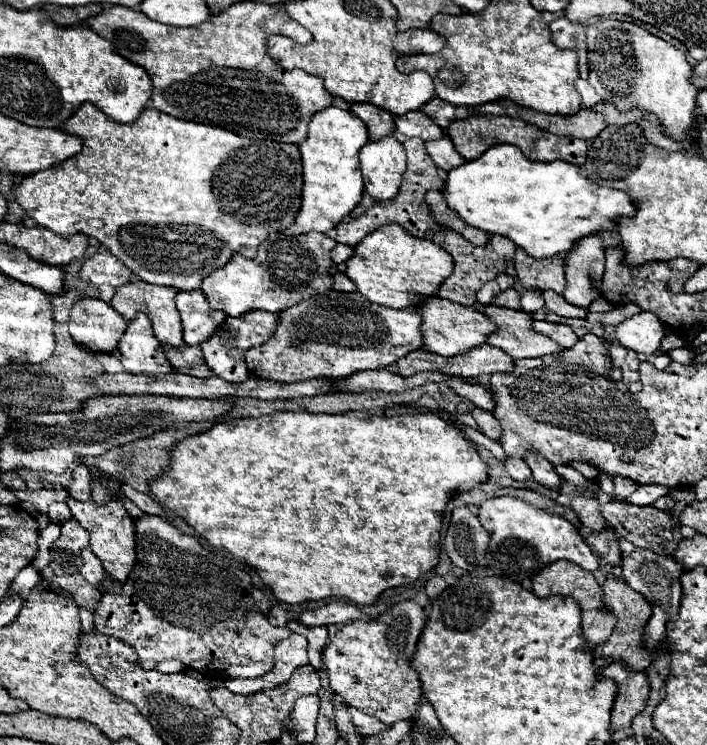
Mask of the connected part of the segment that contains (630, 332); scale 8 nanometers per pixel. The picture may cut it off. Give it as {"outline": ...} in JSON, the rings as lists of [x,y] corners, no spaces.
{"outline":[[[642,311],[636,313],[634,317],[622,321],[616,327],[616,339],[636,351],[636,353],[644,353],[644,355],[652,355],[660,349],[660,341],[664,337],[664,329],[658,317],[654,317],[654,313]]]}

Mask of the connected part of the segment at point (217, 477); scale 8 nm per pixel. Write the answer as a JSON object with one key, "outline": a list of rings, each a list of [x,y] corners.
{"outline":[[[286,411],[258,419],[230,419],[230,423],[218,421],[208,431],[190,435],[174,443],[168,455],[170,455],[170,469],[148,483],[152,495],[162,503],[162,507],[176,513],[182,521],[186,521],[186,525],[196,529],[196,533],[200,533],[210,543],[212,549],[228,557],[238,557],[246,565],[254,567],[262,583],[274,593],[278,601],[284,603],[304,603],[304,601],[340,597],[354,605],[370,605],[378,599],[378,595],[384,589],[416,581],[422,573],[430,571],[438,563],[438,553],[440,553],[438,535],[442,527],[442,511],[448,499],[458,491],[466,491],[476,483],[486,481],[486,471],[488,471],[486,463],[480,459],[476,449],[464,439],[464,435],[434,413],[378,417],[378,415],[368,415],[364,411],[346,411],[338,415]]]}

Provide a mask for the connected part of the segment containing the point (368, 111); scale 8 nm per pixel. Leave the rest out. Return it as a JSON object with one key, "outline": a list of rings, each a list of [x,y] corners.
{"outline":[[[350,103],[350,111],[366,123],[370,139],[378,139],[394,131],[394,117],[372,103]]]}

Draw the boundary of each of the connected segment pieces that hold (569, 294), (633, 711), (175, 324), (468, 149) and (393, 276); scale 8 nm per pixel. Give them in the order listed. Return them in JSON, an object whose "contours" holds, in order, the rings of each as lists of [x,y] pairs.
{"contours":[[[[586,235],[582,241],[578,241],[570,253],[566,253],[566,281],[568,287],[562,293],[564,299],[572,305],[578,307],[588,307],[594,299],[600,297],[600,285],[602,285],[602,275],[604,275],[604,243],[602,235]]],[[[622,661],[610,663],[606,667],[598,667],[598,675],[602,679],[612,679],[618,685],[618,695],[614,699],[612,707],[612,719],[610,729],[628,729],[634,715],[638,715],[646,705],[646,693],[650,691],[650,685],[646,681],[644,673],[630,673]]],[[[130,281],[122,287],[116,289],[110,305],[124,317],[124,319],[134,319],[134,313],[142,311],[150,317],[152,327],[154,327],[154,335],[158,337],[160,343],[170,343],[174,347],[180,347],[182,341],[182,323],[180,323],[180,315],[178,309],[174,305],[174,297],[176,297],[176,289],[174,287],[162,287],[162,285],[150,285],[146,281]]],[[[470,115],[466,119],[456,119],[448,127],[448,137],[452,139],[456,151],[466,159],[478,159],[488,147],[498,145],[498,143],[510,143],[522,149],[522,153],[530,161],[566,161],[574,165],[582,165],[586,161],[586,141],[576,139],[576,137],[558,137],[552,135],[532,123],[526,123],[522,119],[512,119],[512,117],[498,117],[498,115]]],[[[384,225],[382,229],[366,235],[358,247],[354,247],[354,255],[346,265],[346,275],[368,301],[392,309],[408,309],[420,299],[436,295],[438,285],[452,269],[450,255],[440,245],[406,233],[402,225]]]]}

